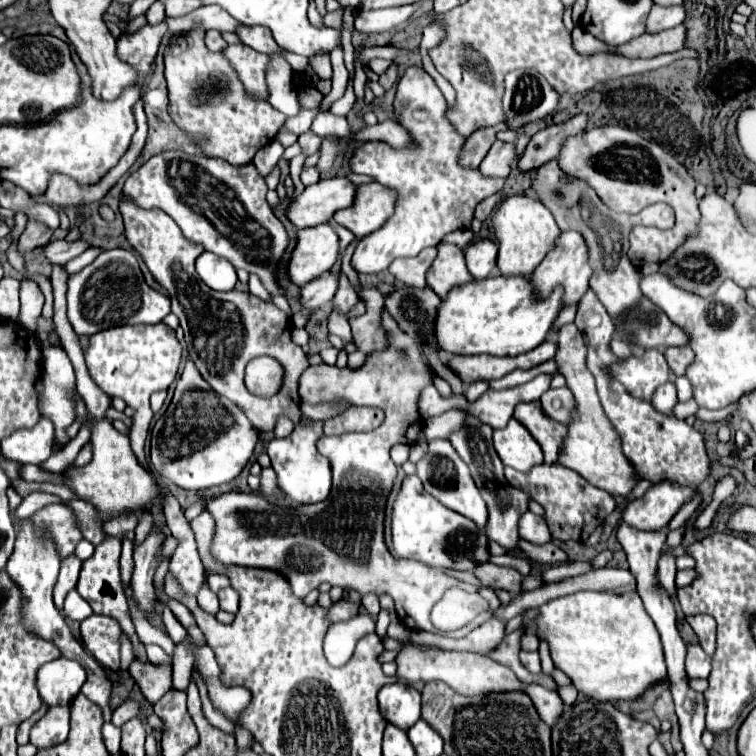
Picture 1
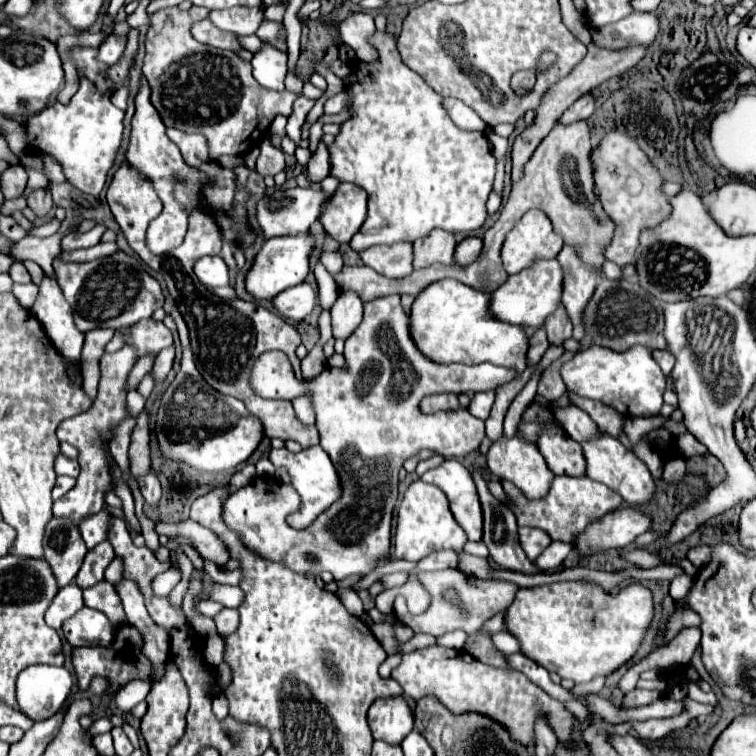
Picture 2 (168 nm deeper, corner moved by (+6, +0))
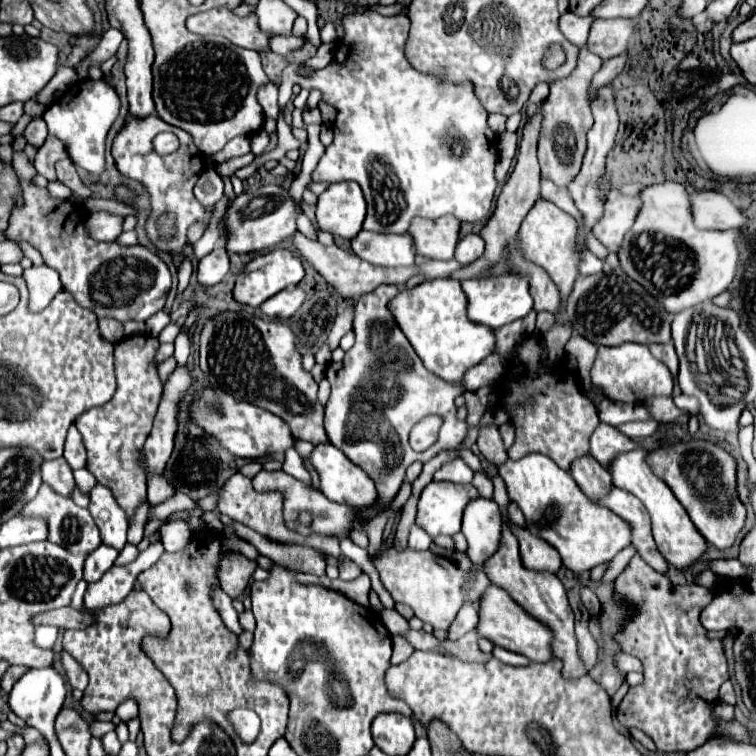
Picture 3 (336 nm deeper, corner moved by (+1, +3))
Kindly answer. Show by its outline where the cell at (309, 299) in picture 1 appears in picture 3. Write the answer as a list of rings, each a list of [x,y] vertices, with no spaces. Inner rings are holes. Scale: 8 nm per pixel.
[[[292,287],[292,289],[280,291],[280,293],[276,293],[276,297],[270,297],[268,301],[264,301],[264,305],[260,305],[260,309],[274,319],[288,319],[300,309],[304,299],[306,299],[306,291],[300,287]]]

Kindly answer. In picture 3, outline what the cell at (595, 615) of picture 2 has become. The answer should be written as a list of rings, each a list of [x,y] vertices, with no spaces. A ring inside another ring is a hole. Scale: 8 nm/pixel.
[[[496,585],[488,587],[482,603],[480,603],[480,623],[478,623],[478,633],[480,637],[486,637],[490,641],[494,641],[494,645],[504,647],[508,651],[526,655],[532,661],[538,663],[548,663],[554,659],[554,651],[552,651],[552,641],[554,641],[554,633],[552,629],[548,631],[548,625],[544,625],[542,621],[534,619],[526,609],[522,609],[504,589],[498,589]]]

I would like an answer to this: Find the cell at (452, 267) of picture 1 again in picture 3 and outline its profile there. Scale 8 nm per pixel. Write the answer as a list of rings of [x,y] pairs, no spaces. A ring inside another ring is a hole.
[[[444,215],[436,221],[414,219],[410,225],[410,235],[414,239],[416,253],[426,259],[448,261],[454,259],[454,249],[458,245],[460,221],[452,215]]]

